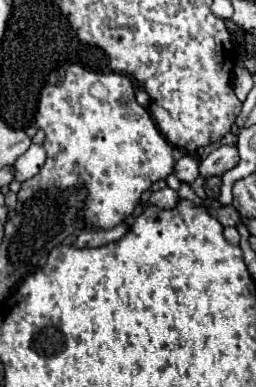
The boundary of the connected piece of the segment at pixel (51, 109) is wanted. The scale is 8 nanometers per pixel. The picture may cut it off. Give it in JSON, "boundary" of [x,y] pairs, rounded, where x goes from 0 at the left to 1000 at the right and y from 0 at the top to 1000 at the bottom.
{"boundary":[[[281,165],[258,181],[242,217],[195,217],[164,227],[133,315],[141,331],[164,331],[180,346],[164,372],[180,388],[180,419],[141,455],[86,470],[86,486],[70,491],[70,522],[109,517],[133,496],[172,486],[211,481],[258,491],[320,481],[344,501],[328,512],[328,543],[313,543],[313,553],[328,553],[344,589],[422,594],[453,579],[477,579],[539,532],[555,496],[578,491],[609,465],[641,465],[664,444],[680,444],[688,413],[672,403],[672,372],[648,367],[625,336],[609,336],[609,320],[570,279],[531,264],[523,217],[492,191],[383,191]]]}

